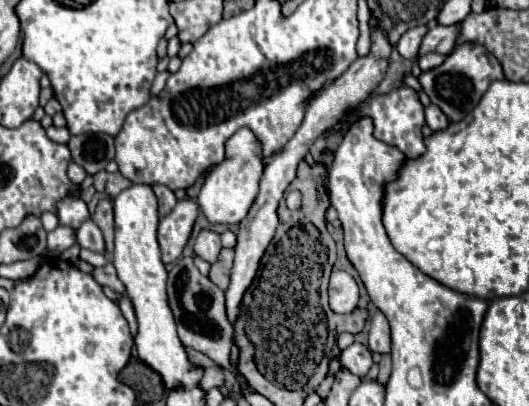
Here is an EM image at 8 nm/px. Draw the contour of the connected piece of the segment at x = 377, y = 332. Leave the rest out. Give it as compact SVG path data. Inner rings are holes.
M375 312L371 320L371 330L369 330L369 348L373 352L385 354L391 352L391 336L389 336L389 322L383 312Z

